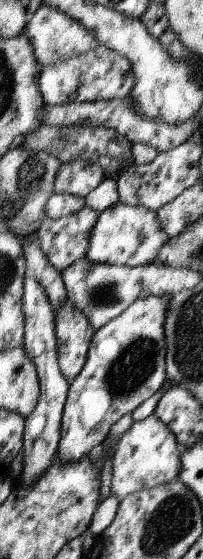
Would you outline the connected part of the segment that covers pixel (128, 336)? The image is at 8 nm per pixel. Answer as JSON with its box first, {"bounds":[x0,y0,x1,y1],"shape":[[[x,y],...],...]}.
{"bounds":[56,295,171,463],"shape":[[[170,295],[150,296],[139,299],[102,329],[95,331],[87,363],[83,371],[72,383],[69,383],[67,398],[62,413],[60,441],[56,456],[60,461],[78,463],[88,457],[108,438],[108,433],[116,421],[132,413],[138,405],[152,397],[167,381],[167,337],[165,326],[168,313],[171,312]]]}

